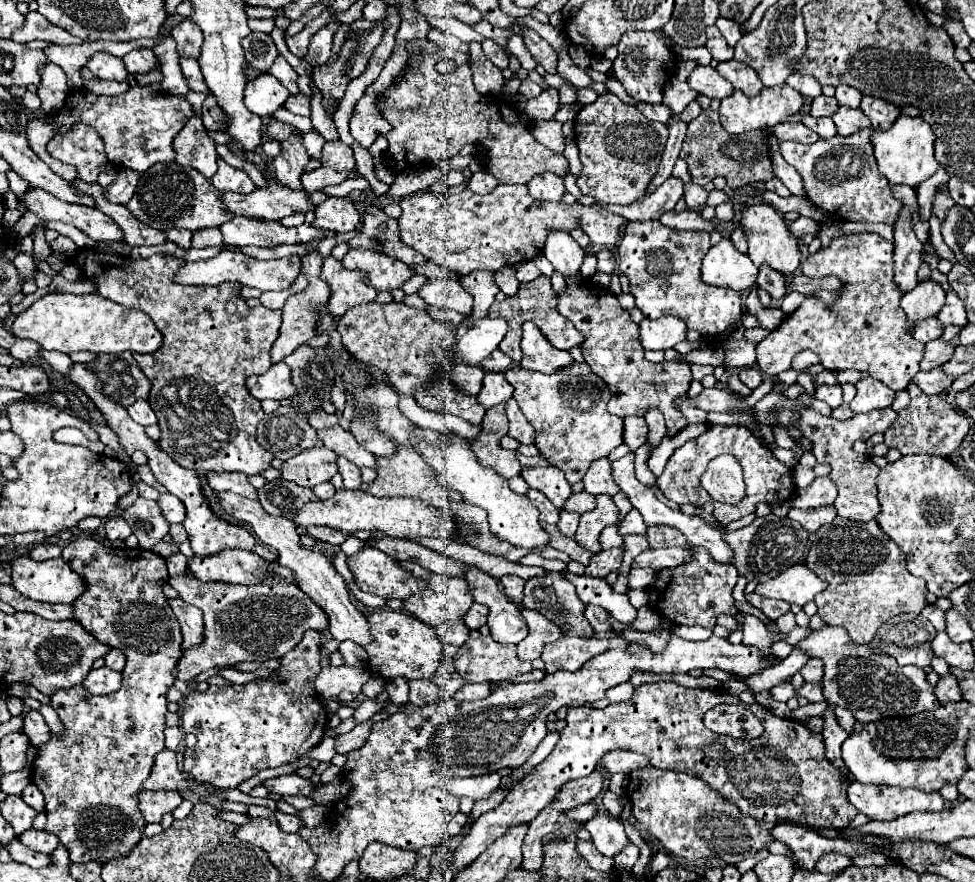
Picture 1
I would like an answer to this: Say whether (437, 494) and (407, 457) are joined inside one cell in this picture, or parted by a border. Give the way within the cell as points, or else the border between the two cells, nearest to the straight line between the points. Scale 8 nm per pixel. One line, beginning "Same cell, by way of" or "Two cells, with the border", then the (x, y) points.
Same cell, by way of (420, 478)

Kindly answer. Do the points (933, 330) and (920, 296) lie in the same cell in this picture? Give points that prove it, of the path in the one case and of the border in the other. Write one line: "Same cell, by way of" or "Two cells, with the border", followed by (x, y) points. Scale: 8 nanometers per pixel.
Two cells, with the border (912, 334), (912, 328), (914, 328), (916, 324), (920, 323), (922, 320), (928, 319), (929, 317), (937, 316)

